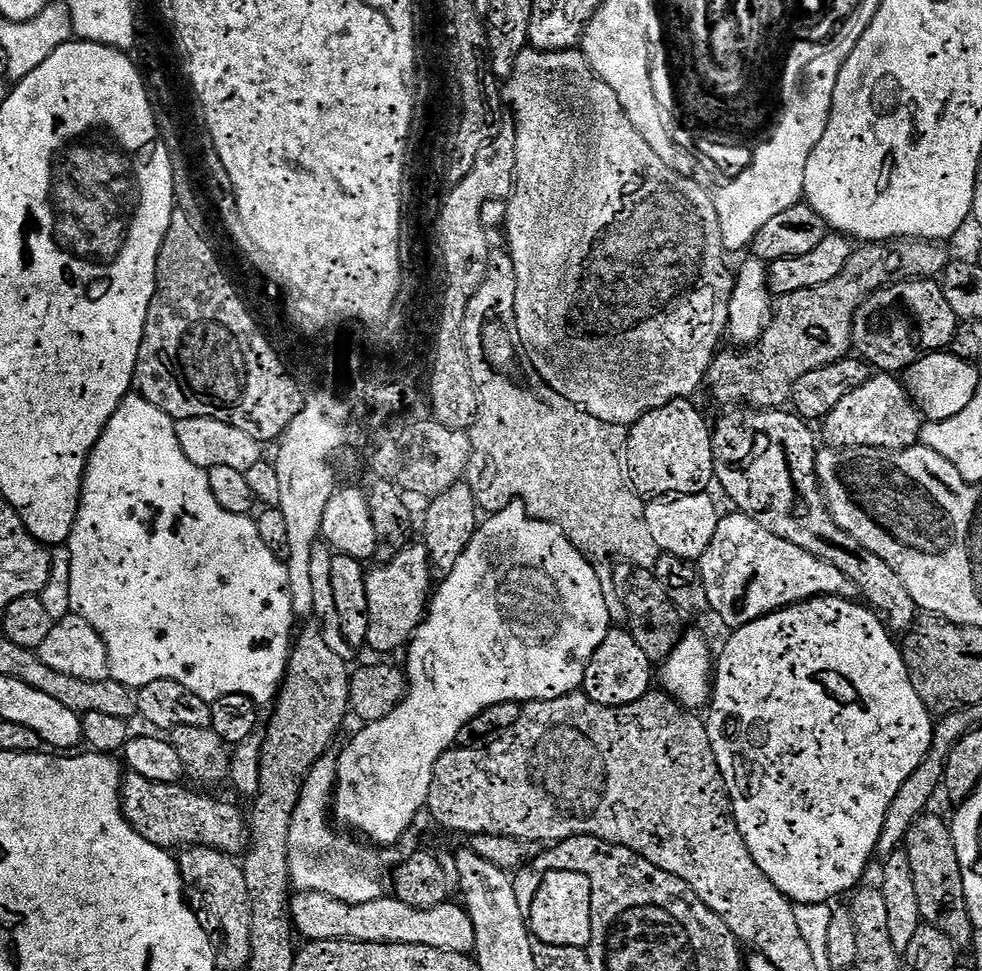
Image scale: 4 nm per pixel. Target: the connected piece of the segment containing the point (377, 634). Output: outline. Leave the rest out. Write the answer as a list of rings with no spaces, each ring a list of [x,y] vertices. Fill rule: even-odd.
[[[413,542],[398,558],[373,569],[366,578],[366,602],[370,606],[367,647],[376,652],[396,652],[401,647],[401,651],[424,621],[434,591],[434,565],[428,556],[428,547],[422,542]]]

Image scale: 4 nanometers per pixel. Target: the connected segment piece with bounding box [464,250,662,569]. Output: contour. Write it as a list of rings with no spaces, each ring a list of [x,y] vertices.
[[[493,251],[488,258],[488,273],[484,275],[482,286],[470,298],[470,306],[466,310],[466,322],[464,323],[464,345],[466,354],[470,362],[470,370],[474,378],[474,386],[478,390],[478,402],[480,403],[480,413],[475,424],[470,429],[472,437],[472,447],[477,453],[480,452],[488,459],[488,481],[484,488],[475,489],[476,502],[479,511],[484,514],[501,512],[507,508],[513,507],[517,502],[522,505],[523,511],[527,512],[533,520],[545,520],[562,530],[562,534],[575,546],[581,554],[587,556],[593,562],[601,562],[607,556],[613,556],[616,562],[633,564],[635,568],[655,569],[656,563],[660,561],[661,551],[654,542],[654,537],[650,534],[650,526],[646,526],[646,514],[644,513],[645,501],[632,488],[632,479],[628,473],[628,428],[622,424],[611,424],[602,422],[594,418],[589,412],[584,412],[577,404],[571,404],[566,398],[557,396],[554,389],[548,385],[534,370],[526,350],[522,346],[522,338],[518,338],[518,322],[514,314],[514,294],[516,293],[516,275],[514,274],[514,262],[507,251]]]

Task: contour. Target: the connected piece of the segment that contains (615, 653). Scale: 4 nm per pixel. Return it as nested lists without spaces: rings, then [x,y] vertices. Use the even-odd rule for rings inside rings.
[[[613,627],[598,646],[596,653],[590,658],[586,666],[586,674],[582,691],[594,702],[611,708],[621,708],[630,702],[638,702],[654,684],[654,665],[650,658],[642,651],[642,646],[634,642],[632,633],[623,627]],[[653,671],[653,672],[652,672]]]

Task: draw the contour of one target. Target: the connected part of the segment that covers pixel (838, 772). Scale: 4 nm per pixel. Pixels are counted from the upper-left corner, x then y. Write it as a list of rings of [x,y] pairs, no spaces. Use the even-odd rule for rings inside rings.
[[[841,596],[804,600],[735,629],[729,636],[732,637],[725,642],[721,652],[719,649],[714,664],[712,699],[706,712],[706,723],[714,758],[718,758],[718,770],[722,770],[728,797],[732,800],[738,830],[758,870],[762,870],[762,874],[766,874],[766,878],[770,878],[770,882],[774,882],[793,905],[828,904],[843,892],[851,893],[861,883],[859,880],[863,878],[868,863],[874,860],[882,826],[886,826],[886,810],[890,810],[890,802],[894,802],[894,794],[902,790],[906,778],[918,770],[918,762],[922,762],[930,746],[933,717],[926,714],[922,698],[918,698],[918,690],[914,690],[901,645],[892,641],[893,633],[879,615],[856,600],[843,600]]]

